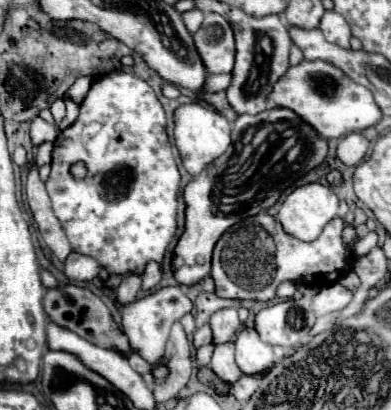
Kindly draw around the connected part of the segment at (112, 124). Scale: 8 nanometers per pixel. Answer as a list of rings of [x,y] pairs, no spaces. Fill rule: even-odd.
[[[107,71],[91,83],[91,89],[81,103],[77,121],[55,139],[51,175],[45,183],[53,203],[53,213],[63,223],[73,251],[95,257],[109,269],[109,273],[141,275],[149,261],[161,263],[165,249],[175,235],[181,175],[173,159],[165,125],[165,111],[155,91],[143,79],[125,71]],[[79,161],[87,163],[87,175],[83,179],[71,175],[71,165]]]

